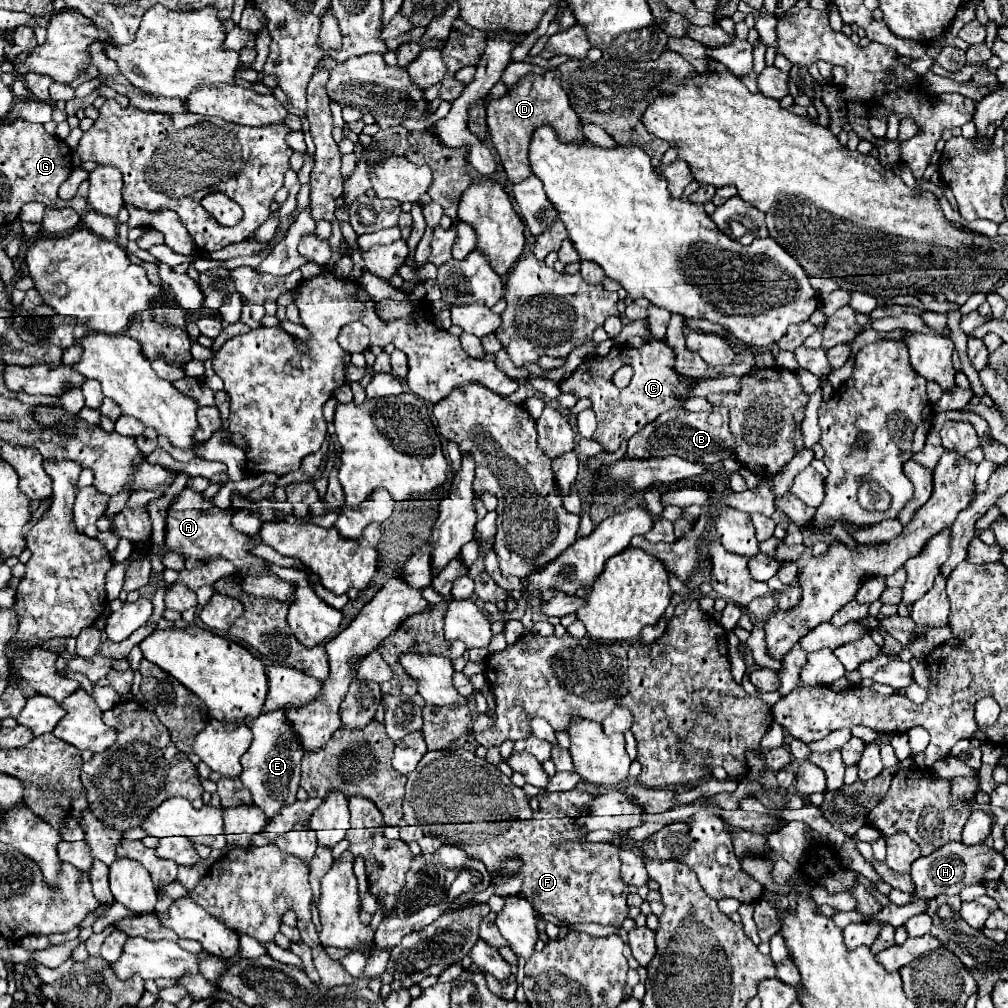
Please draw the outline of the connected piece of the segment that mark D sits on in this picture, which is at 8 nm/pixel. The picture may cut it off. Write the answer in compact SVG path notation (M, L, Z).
M546 72L544 76L528 74L526 80L522 80L514 88L510 88L504 98L490 100L486 104L486 114L488 114L488 132L492 138L492 144L500 156L500 162L512 184L524 182L528 176L532 176L532 168L528 162L528 150L530 150L532 134L536 128L540 128L540 126L554 128L558 140L564 144L588 142L588 138L582 132L582 120L572 110L570 100L560 86L558 72Z

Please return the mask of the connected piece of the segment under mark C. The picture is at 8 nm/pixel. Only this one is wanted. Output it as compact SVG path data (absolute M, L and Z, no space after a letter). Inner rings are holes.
M662 340L644 344L642 350L630 346L612 346L606 356L594 354L584 358L582 364L566 380L560 382L560 392L574 394L578 400L592 400L592 410L598 418L598 428L592 434L592 440L596 440L604 452L616 452L624 440L632 438L640 428L644 428L644 424L650 424L662 412L670 408L684 408L688 400L686 392L692 390L692 382L688 376L678 374L674 364L674 348ZM626 364L634 368L634 376L626 388L618 388L612 382L612 376Z

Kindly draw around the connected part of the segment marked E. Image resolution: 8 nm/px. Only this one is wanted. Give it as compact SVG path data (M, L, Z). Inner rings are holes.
M266 712L256 720L248 720L246 726L252 730L254 740L248 752L244 754L244 772L240 774L240 780L252 792L254 804L266 814L266 818L272 818L276 816L276 812L280 812L280 808L296 802L302 752L300 748L296 748L292 732L284 728L284 712Z

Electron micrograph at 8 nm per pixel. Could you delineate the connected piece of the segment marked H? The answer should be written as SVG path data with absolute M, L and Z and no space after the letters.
M948 842L946 846L934 850L930 856L920 856L912 864L912 882L916 884L916 894L924 898L934 898L938 894L960 894L962 886L982 884L1000 880L1000 874L1006 866L1004 854L996 852L994 848L982 844L966 846L964 842Z

